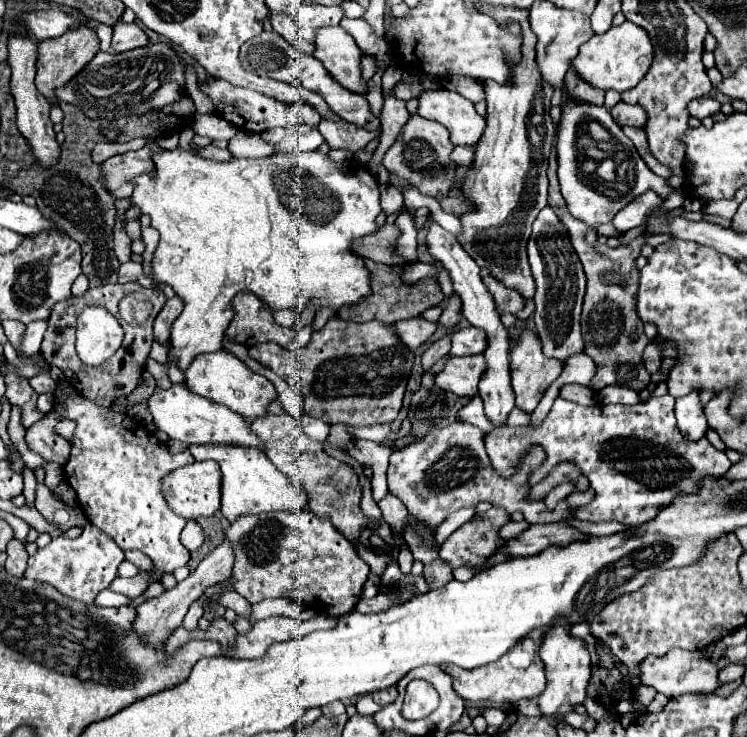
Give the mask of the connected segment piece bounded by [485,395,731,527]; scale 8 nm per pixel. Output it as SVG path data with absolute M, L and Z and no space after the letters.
M671 395L651 397L649 401L637 403L631 407L629 405L607 405L605 407L603 403L595 403L593 407L581 407L577 403L557 397L551 413L547 415L547 419L543 421L541 427L537 427L537 429L529 429L529 427L493 429L485 437L485 447L487 447L487 453L489 453L489 459L495 467L495 471L503 477L511 477L517 471L523 457L527 455L527 451L533 449L535 445L541 445L545 451L545 461L541 463L541 467L537 467L533 471L533 481L529 481L531 487L535 483L539 483L559 461L565 461L565 459L575 461L577 467L589 479L591 487L595 489L595 499L587 507L579 507L575 515L581 521L611 521L611 519L615 519L625 525L637 527L637 525L651 521L661 509L671 505L671 501L675 501L675 497L699 491L703 477L723 477L731 467L731 461L727 459L727 455L723 451L715 449L707 439L689 441L679 433L673 407L675 407L675 399Z

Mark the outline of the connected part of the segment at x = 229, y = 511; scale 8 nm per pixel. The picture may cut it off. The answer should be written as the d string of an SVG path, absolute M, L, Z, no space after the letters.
M191 445L189 451L193 453L195 461L213 459L219 463L225 479L221 513L229 523L241 515L255 515L269 511L291 511L291 513L309 511L307 491L301 485L291 483L289 477L285 477L263 453L259 453L259 449L245 449L233 445Z

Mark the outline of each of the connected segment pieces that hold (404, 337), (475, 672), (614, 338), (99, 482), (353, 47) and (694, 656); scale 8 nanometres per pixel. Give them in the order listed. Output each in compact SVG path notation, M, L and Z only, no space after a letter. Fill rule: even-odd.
M417 317L417 319L397 321L397 323L393 325L393 329L397 331L399 339L401 339L407 347L417 349L417 347L421 347L421 345L435 333L437 323L431 323L431 321L427 321L427 319Z
M531 633L531 637L523 637L511 653L505 653L499 661L491 661L491 665L481 665L475 669L459 669L459 689L455 693L469 703L515 703L519 699L533 699L539 693L543 693L545 685L545 667L539 659L539 645L541 645L541 633Z
M555 149L549 157L549 207L557 213L563 225L569 231L571 245L577 251L585 275L587 275L587 293L581 313L581 331L585 339L585 353L595 361L595 377L589 383L593 391L599 391L607 385L627 385L635 391L645 389L651 383L651 375L643 365L643 349L651 343L651 339L643 333L643 321L635 313L635 293L639 291L639 269L635 267L635 259L641 249L637 247L617 247L611 249L607 245L597 243L597 235L585 223L573 219L567 213L567 205L559 191L557 181L557 157ZM609 251L631 251L631 255L609 255Z
M67 379L59 383L67 395L63 403L63 417L73 419L77 429L71 439L71 459L63 467L67 483L75 489L79 505L89 523L103 529L123 549L139 549L153 559L153 573L173 573L189 561L189 551L181 545L179 535L185 519L175 515L161 493L161 481L167 471L175 471L193 463L189 451L171 453L167 443L157 437L137 437L139 425L125 413L101 409L93 401L79 395Z
M343 27L317 29L315 47L317 53L313 55L323 63L323 67L331 73L335 81L339 81L343 87L347 87L353 93L359 95L367 93L369 83L363 81L359 71L361 51L355 39Z
M671 649L665 657L647 657L641 665L641 681L643 685L649 685L649 687L655 687L659 693L667 695L669 699L671 697L677 697L677 695L683 695L683 693L703 693L703 695L709 695L709 693L715 693L719 687L721 687L721 681L719 681L719 665L713 663L711 659L707 659L703 655L703 651L683 651L683 649Z

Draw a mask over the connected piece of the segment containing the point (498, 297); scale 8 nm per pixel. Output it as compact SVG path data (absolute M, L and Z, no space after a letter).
M491 275L483 277L483 283L487 285L487 289L491 289L493 297L495 297L495 305L499 305L499 313L517 313L525 307L523 303L523 297L513 291L513 289L507 289L503 283L499 283L497 279L493 279Z

